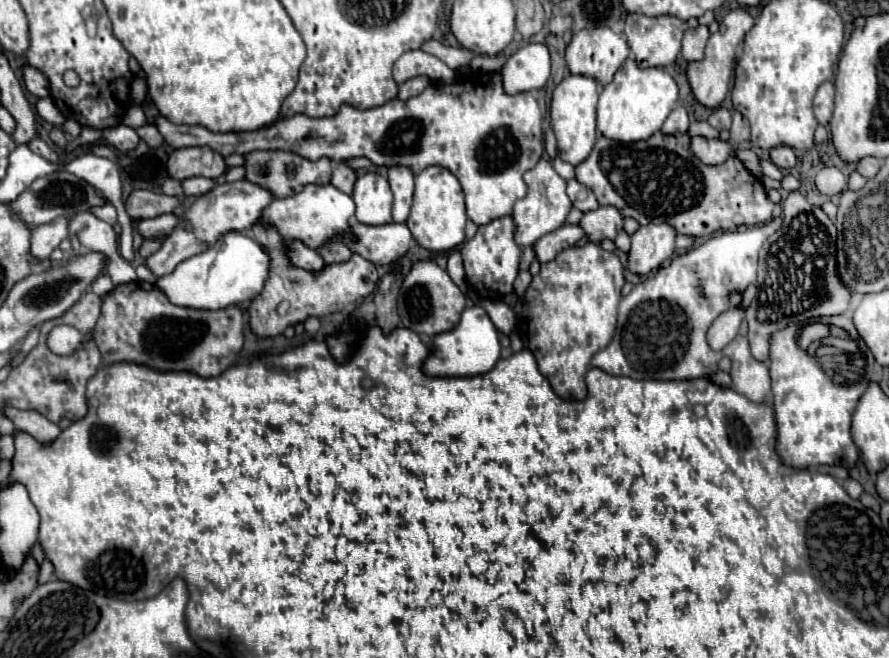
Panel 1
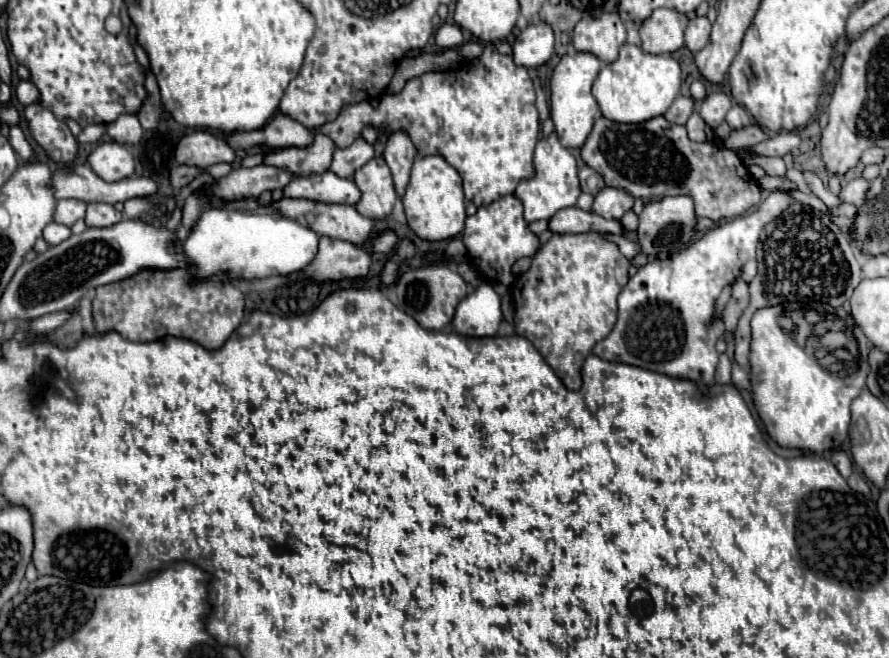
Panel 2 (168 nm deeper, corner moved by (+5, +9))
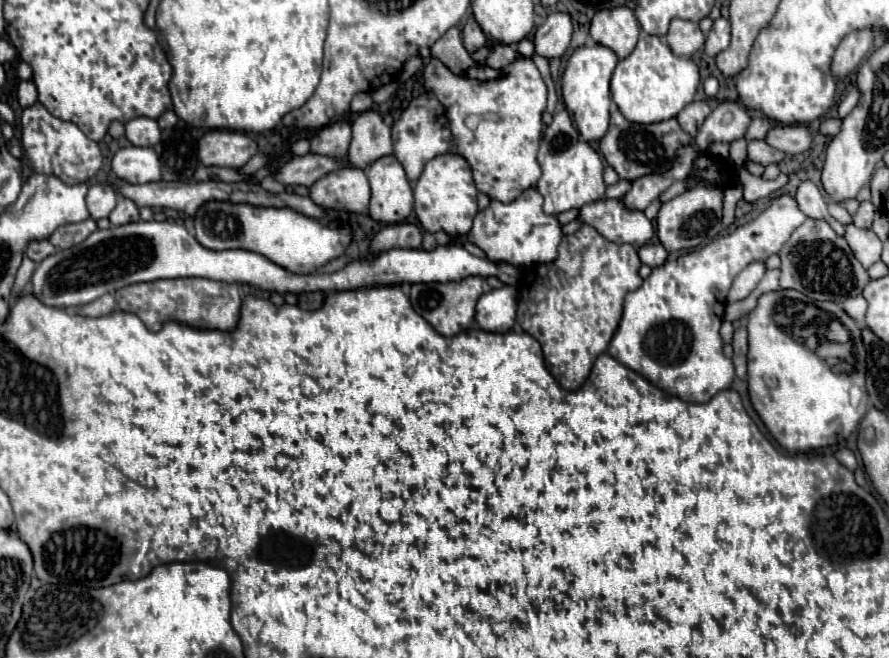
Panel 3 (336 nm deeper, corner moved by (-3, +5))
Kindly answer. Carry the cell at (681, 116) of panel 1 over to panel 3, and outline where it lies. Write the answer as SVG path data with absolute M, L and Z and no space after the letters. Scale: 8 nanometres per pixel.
M694 101L694 103L686 105L686 107L678 113L676 119L678 119L680 127L694 137L694 135L700 131L700 127L702 127L704 119L708 117L708 113L710 113L710 107L708 107L706 101Z

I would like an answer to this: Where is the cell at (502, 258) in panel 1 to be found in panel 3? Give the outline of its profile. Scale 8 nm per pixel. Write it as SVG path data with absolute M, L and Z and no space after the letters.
M534 187L522 193L512 203L492 201L488 209L478 211L478 215L474 217L474 225L468 233L468 241L478 245L486 253L488 261L508 263L514 267L554 261L560 239L562 239L560 225L556 217L548 217L542 211L542 197Z

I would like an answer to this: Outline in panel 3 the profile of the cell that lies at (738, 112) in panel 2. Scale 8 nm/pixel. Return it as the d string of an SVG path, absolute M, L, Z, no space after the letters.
M752 117L748 129L746 129L746 141L752 141L752 139L764 139L764 135L772 129L772 123L766 119L766 117Z

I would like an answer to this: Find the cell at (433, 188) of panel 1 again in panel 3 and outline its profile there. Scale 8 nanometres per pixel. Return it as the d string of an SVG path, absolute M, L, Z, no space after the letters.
M444 153L434 157L422 171L420 179L416 181L414 187L414 211L420 221L420 225L428 233L438 233L444 231L452 237L466 235L472 227L472 219L478 213L476 205L476 195L478 189L472 181L470 167L468 163L458 157L456 153Z

